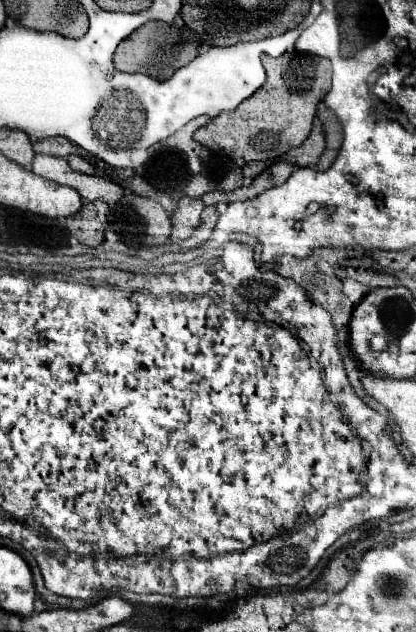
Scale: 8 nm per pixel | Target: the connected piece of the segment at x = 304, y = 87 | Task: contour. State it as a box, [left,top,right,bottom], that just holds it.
[195,53,331,161]

